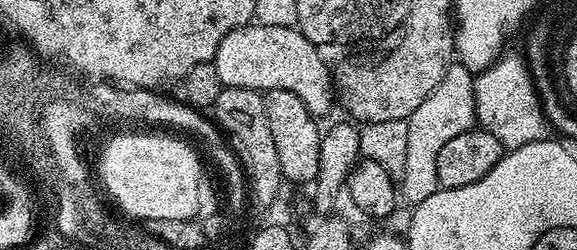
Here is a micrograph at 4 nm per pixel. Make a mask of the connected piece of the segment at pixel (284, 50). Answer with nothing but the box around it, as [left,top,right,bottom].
[214,22,334,118]

